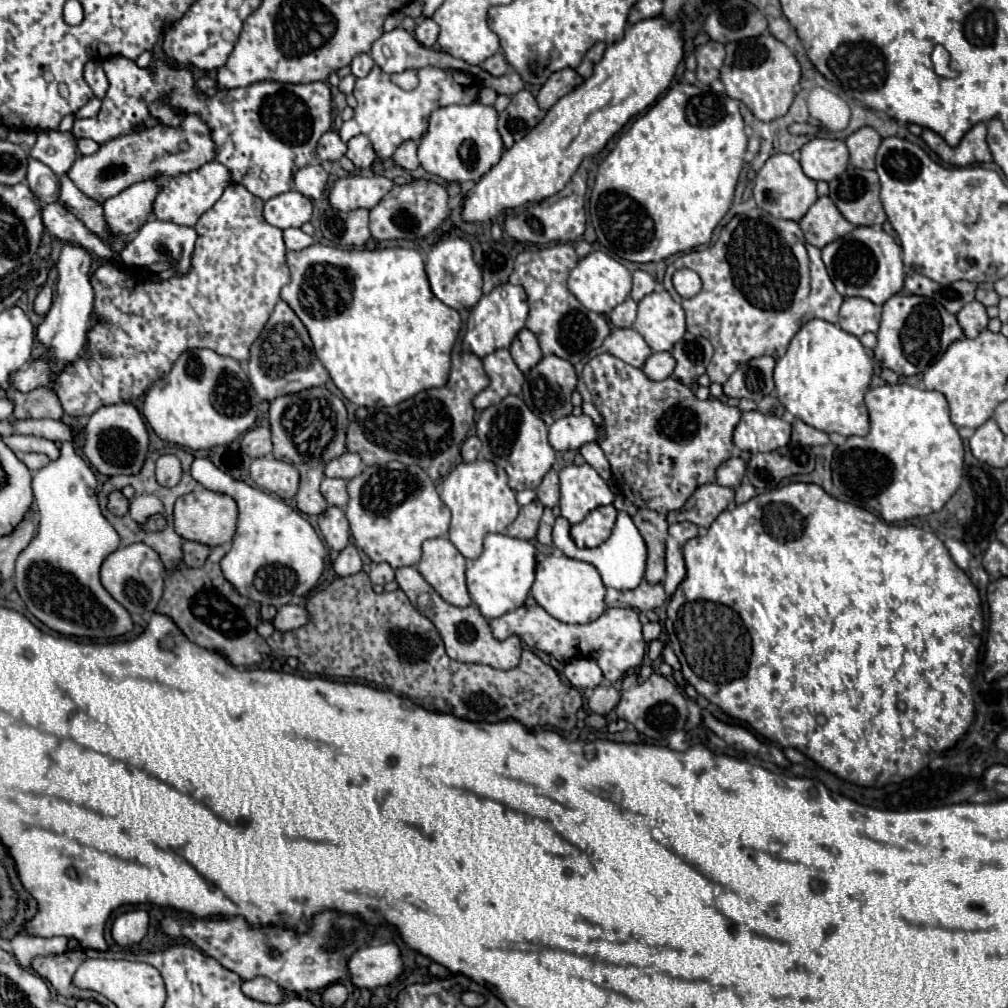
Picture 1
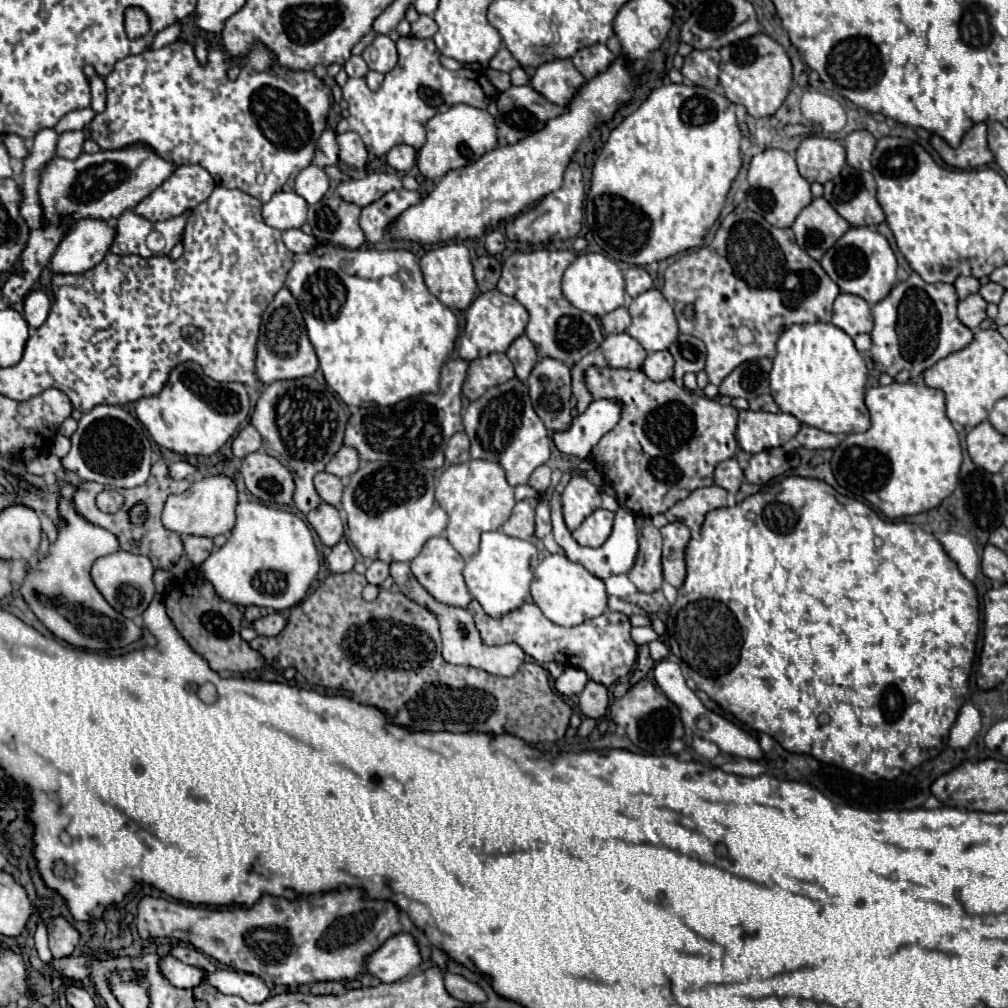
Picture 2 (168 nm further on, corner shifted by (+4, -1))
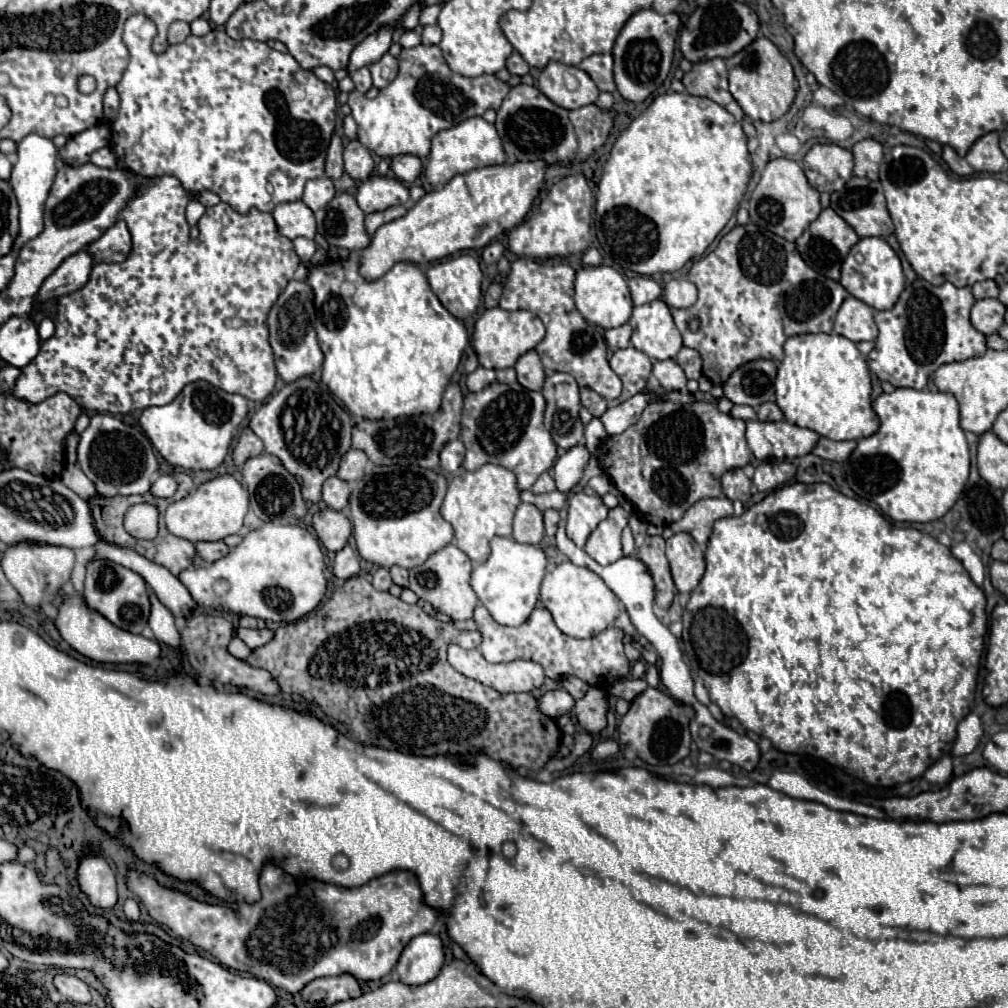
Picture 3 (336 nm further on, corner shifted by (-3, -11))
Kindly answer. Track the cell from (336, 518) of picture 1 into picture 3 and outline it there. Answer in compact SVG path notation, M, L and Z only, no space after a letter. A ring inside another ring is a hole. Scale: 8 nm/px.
M331 508L313 514L313 528L323 546L331 552L339 552L351 536L351 522Z

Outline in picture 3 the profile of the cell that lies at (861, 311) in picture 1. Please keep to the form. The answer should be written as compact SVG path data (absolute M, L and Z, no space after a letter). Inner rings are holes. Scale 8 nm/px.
M847 296L837 312L833 330L855 344L863 340L873 342L877 338L877 326L873 322L873 308L853 296Z

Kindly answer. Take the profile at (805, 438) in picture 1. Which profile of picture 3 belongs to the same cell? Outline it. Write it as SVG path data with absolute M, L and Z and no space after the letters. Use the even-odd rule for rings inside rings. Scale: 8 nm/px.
M819 438L819 442L813 448L813 454L825 460L835 460L835 462L845 462L849 454L855 450L857 442L833 442L829 438Z

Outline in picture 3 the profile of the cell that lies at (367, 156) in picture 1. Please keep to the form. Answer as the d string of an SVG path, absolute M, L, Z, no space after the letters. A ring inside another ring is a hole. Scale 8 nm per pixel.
M351 140L345 148L343 154L345 160L345 172L357 180L357 182L365 182L367 178L371 178L371 172L375 168L375 162L371 158L371 152L359 142L359 140Z

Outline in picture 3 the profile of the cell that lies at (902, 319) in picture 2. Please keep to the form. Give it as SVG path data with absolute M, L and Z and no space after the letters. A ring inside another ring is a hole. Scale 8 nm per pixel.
M917 278L905 288L899 302L891 310L875 312L879 336L875 348L867 356L871 372L895 388L923 390L929 376L939 366L983 356L987 350L985 336L969 322L969 310L973 304L975 298L971 288L957 288L951 282L931 286L923 278Z

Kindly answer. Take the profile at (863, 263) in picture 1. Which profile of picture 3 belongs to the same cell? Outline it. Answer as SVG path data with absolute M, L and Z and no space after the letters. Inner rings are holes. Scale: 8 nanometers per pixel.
M861 238L851 248L851 252L847 254L847 258L841 266L839 284L851 296L859 298L867 306L871 306L875 310L889 310L891 306L895 306L895 302L901 296L901 290L905 288L905 276L901 270L899 256L883 238Z

